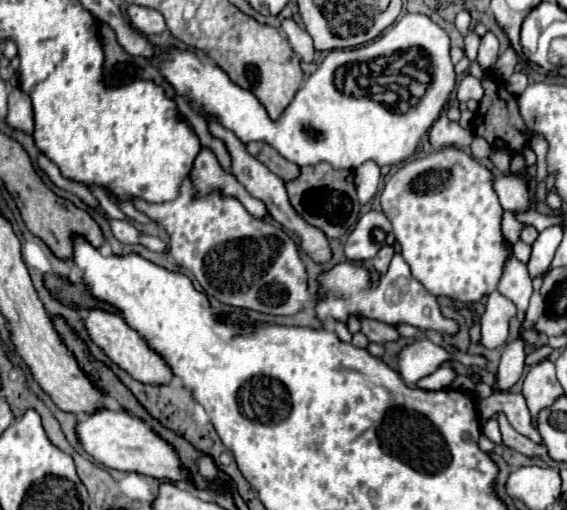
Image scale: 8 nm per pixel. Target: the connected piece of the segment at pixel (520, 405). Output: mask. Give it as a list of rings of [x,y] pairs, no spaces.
[[[494,393],[482,401],[478,401],[478,413],[482,419],[490,419],[498,413],[504,413],[510,425],[522,435],[540,443],[540,435],[536,429],[530,429],[530,412],[522,393]]]

